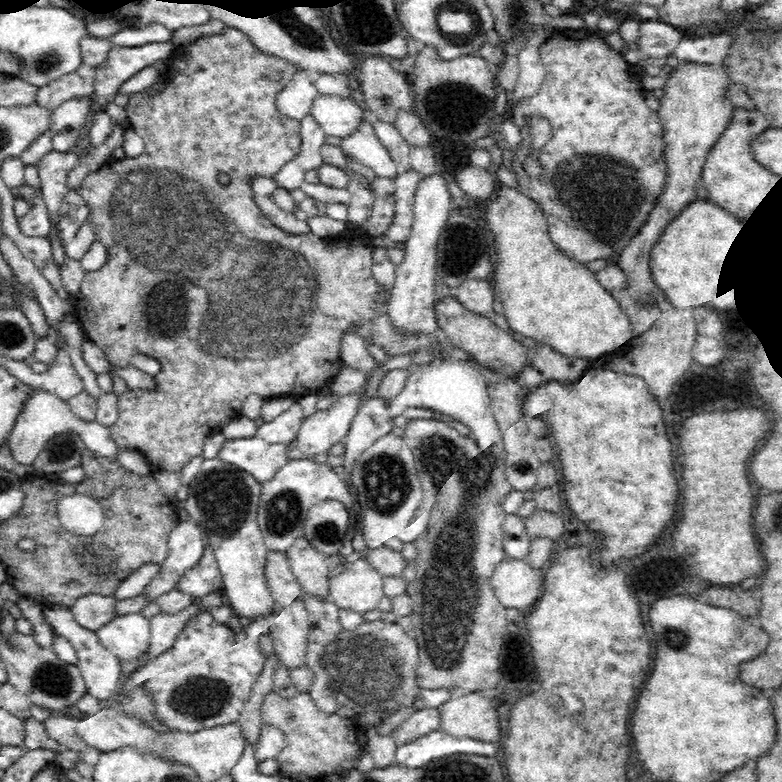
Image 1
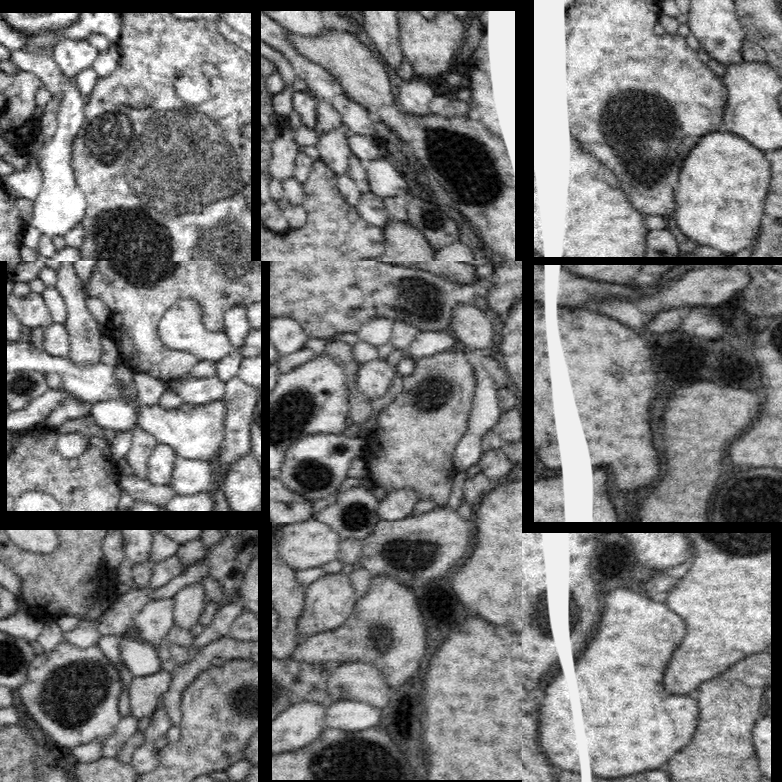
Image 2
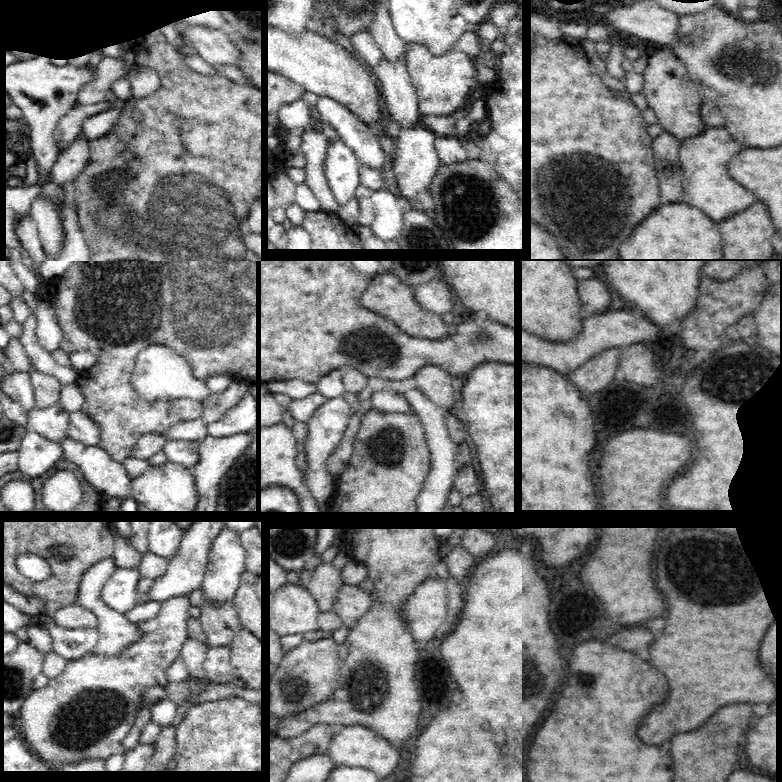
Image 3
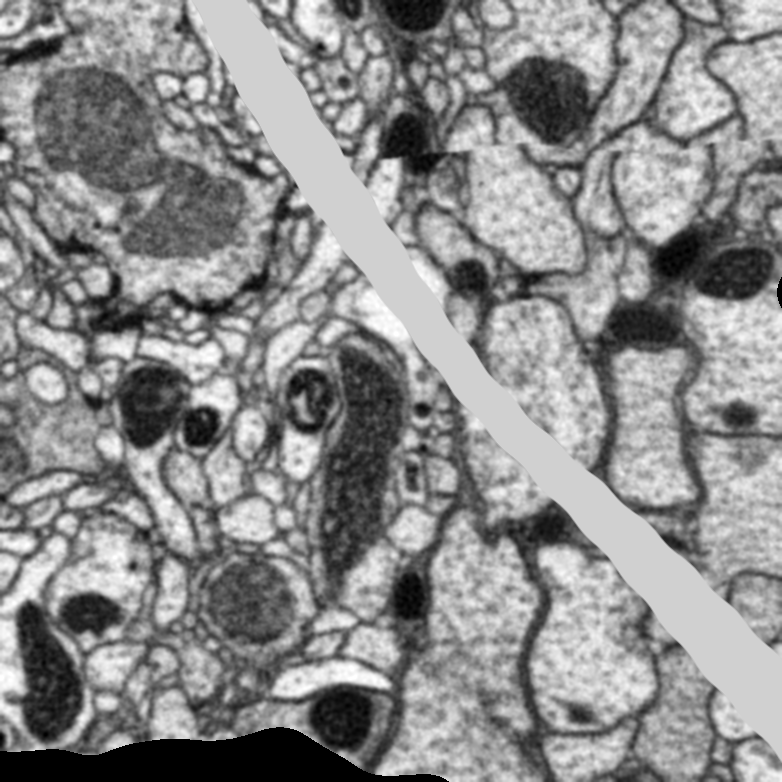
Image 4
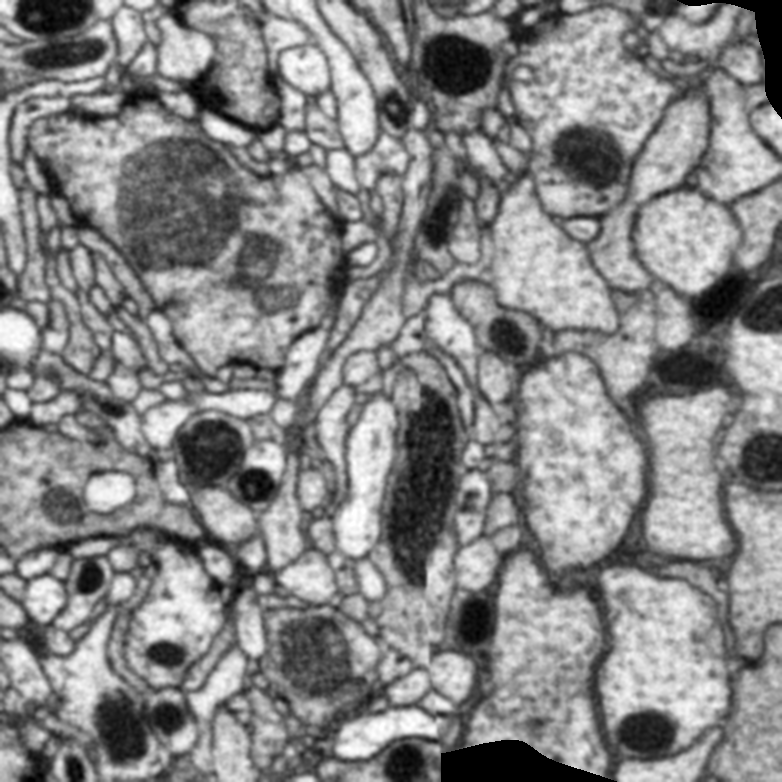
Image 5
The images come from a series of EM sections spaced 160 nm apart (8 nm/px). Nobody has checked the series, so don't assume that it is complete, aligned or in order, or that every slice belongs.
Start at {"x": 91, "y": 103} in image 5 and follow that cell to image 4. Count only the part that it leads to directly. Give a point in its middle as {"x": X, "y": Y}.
{"x": 17, "y": 15}

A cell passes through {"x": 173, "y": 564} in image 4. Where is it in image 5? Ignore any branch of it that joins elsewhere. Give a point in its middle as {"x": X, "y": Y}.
{"x": 227, "y": 679}

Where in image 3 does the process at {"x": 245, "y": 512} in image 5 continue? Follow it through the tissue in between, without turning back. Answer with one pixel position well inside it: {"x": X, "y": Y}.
{"x": 255, "y": 620}

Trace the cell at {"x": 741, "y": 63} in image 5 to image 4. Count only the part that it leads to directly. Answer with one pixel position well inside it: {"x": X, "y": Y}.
{"x": 699, "y": 2}

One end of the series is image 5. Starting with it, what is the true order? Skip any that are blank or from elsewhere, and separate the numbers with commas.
5, 4, 1, 3, 2

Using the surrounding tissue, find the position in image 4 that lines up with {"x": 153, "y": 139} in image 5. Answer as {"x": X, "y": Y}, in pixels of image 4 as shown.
{"x": 75, "y": 78}

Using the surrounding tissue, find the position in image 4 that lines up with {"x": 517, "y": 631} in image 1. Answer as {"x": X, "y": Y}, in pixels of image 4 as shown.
{"x": 409, "y": 566}

